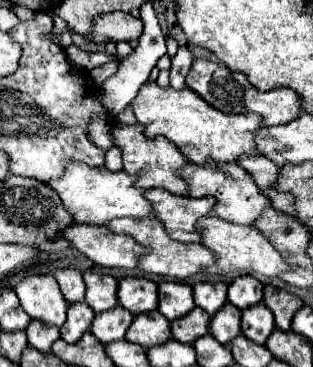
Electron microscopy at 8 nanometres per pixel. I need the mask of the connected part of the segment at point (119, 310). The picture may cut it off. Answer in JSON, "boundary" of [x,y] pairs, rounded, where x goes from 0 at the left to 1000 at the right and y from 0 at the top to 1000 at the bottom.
{"boundary":[[[364,837],[364,847],[307,853],[288,902],[326,940],[345,940],[345,935],[396,924],[422,869],[428,864],[396,837]]]}

